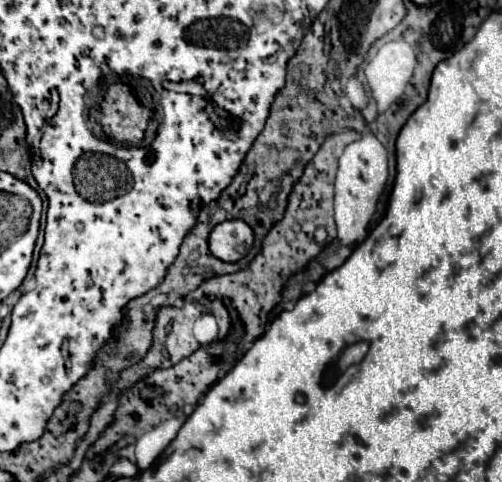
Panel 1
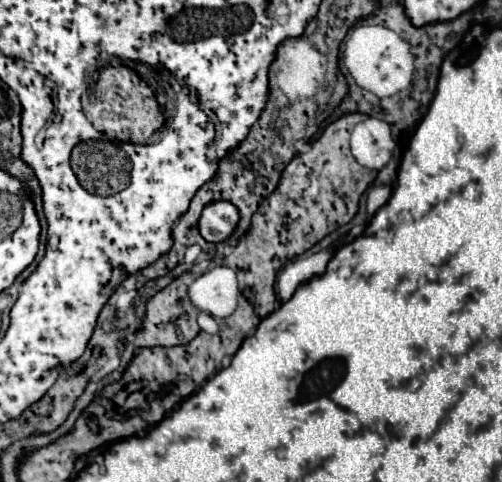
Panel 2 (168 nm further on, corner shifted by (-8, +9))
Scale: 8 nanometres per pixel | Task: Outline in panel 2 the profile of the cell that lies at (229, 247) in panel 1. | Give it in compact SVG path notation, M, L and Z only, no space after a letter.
M218 200L204 206L198 220L198 230L206 242L222 242L232 234L236 224L238 224L238 208L234 208L234 204L230 202Z

